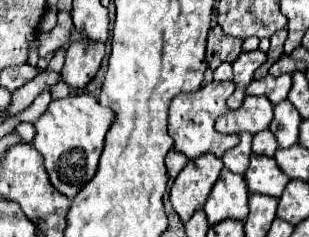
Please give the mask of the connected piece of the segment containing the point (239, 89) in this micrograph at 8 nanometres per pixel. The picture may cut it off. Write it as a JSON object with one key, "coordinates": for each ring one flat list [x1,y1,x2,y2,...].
{"coordinates":[[260,49,250,51,250,53,242,53,236,61,234,61,234,93,228,99,228,107,230,109,238,109,242,105,242,99,246,95,246,87,248,83,254,79,254,71,266,61,266,53,262,53]]}

